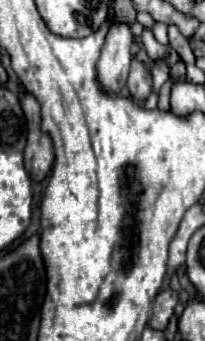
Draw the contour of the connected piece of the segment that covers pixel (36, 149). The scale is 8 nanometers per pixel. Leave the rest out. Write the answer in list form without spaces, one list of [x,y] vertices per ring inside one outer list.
[[[26,92],[20,100],[26,122],[28,122],[28,140],[24,148],[24,164],[26,170],[34,180],[44,180],[46,174],[50,172],[50,166],[54,162],[54,152],[52,152],[52,140],[48,134],[40,130],[40,104],[36,98]]]

